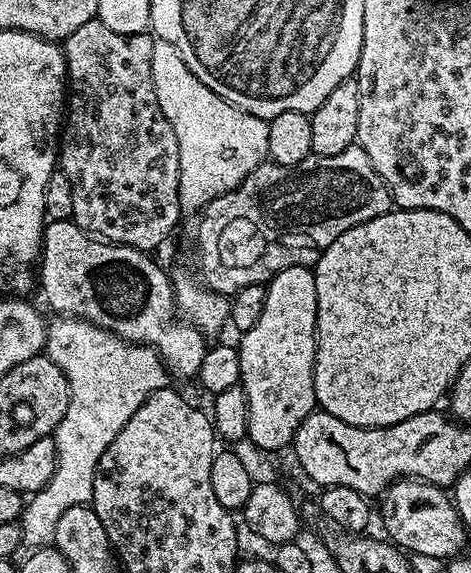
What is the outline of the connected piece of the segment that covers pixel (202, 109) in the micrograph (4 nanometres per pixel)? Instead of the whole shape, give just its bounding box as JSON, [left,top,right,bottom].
[152,40,269,215]

